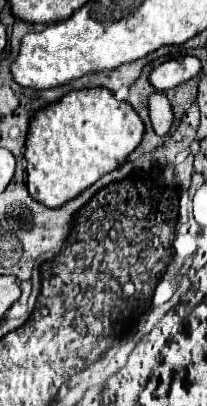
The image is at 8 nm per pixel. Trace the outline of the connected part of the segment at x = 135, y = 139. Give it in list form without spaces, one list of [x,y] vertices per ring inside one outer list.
[[[105,87],[71,91],[67,97],[41,107],[31,115],[25,141],[29,195],[47,207],[61,207],[99,177],[115,171],[119,161],[125,161],[141,143],[143,133],[145,127],[135,109],[127,101],[117,101]]]

